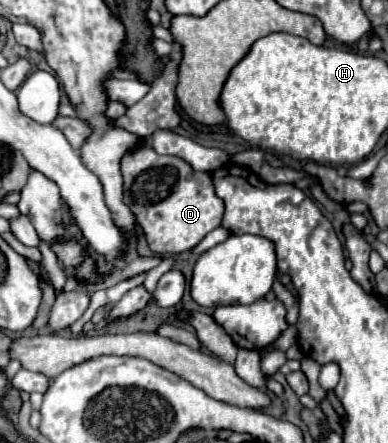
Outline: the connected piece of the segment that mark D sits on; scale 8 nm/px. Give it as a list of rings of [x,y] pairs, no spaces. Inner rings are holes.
[[[150,147],[130,149],[122,161],[124,203],[142,227],[148,247],[156,255],[174,255],[190,251],[206,233],[220,227],[224,203],[214,193],[212,177],[192,169],[186,161],[172,155],[158,155]]]

